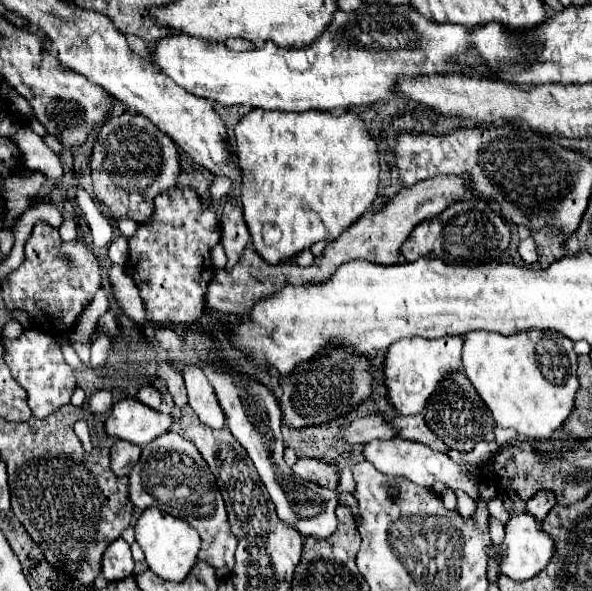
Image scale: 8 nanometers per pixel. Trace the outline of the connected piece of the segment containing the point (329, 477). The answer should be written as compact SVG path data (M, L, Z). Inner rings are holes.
M314 457L298 459L292 469L298 477L312 479L314 483L318 483L322 487L328 487L328 489L336 489L338 481L340 481L338 465L336 463L326 463L322 459L314 459Z

